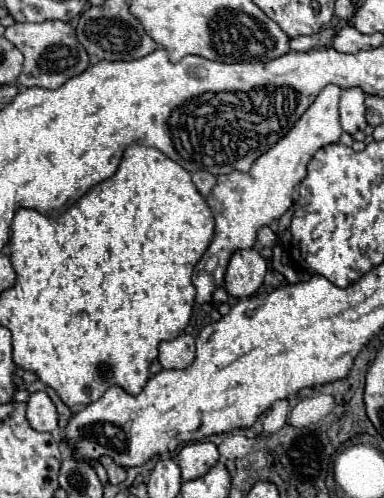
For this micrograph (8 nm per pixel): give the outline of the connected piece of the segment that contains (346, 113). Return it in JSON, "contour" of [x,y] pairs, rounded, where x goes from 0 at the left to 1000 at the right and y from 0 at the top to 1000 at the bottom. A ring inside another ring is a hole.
{"contour":[[[922,173],[901,177],[885,193],[885,245],[906,269],[953,257],[953,213],[948,213],[948,181]]]}

